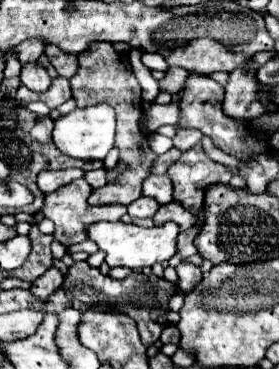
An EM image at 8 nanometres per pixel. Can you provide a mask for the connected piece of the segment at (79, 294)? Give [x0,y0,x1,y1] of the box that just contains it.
[62,262,176,346]

